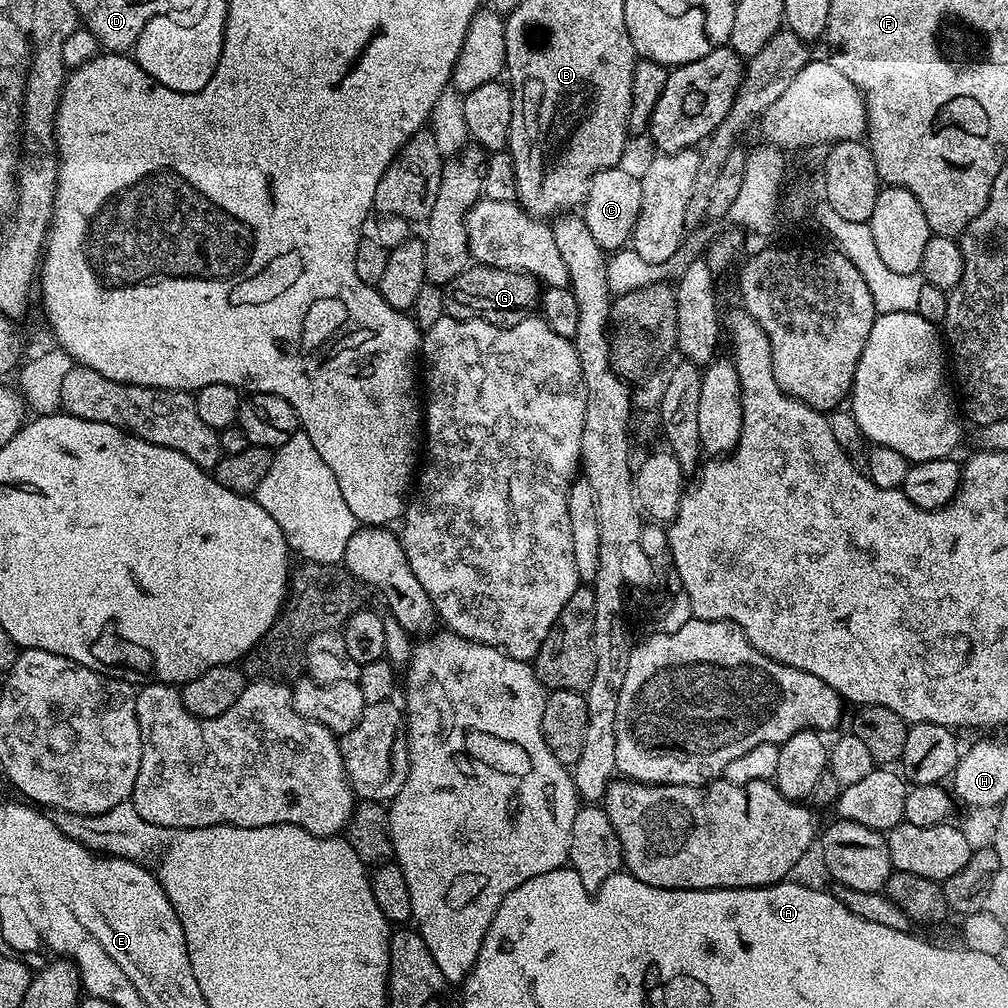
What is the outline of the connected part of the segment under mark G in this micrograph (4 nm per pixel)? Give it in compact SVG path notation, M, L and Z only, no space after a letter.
M473 263L444 288L444 310L456 320L485 320L494 326L509 328L518 326L518 322L539 309L541 295L542 285L535 276Z

